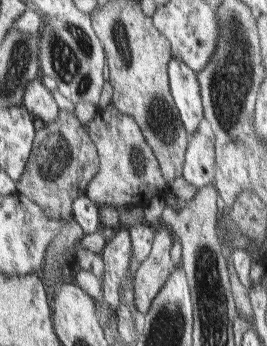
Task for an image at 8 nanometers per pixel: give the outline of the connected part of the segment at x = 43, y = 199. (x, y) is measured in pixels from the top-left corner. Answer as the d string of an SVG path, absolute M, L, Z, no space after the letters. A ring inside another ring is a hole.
M59 110L54 122L36 131L24 180L16 182L16 191L35 202L45 213L53 213L57 219L60 215L72 216L72 202L86 194L86 187L98 174L99 166L96 145L84 130L83 124L75 113Z

